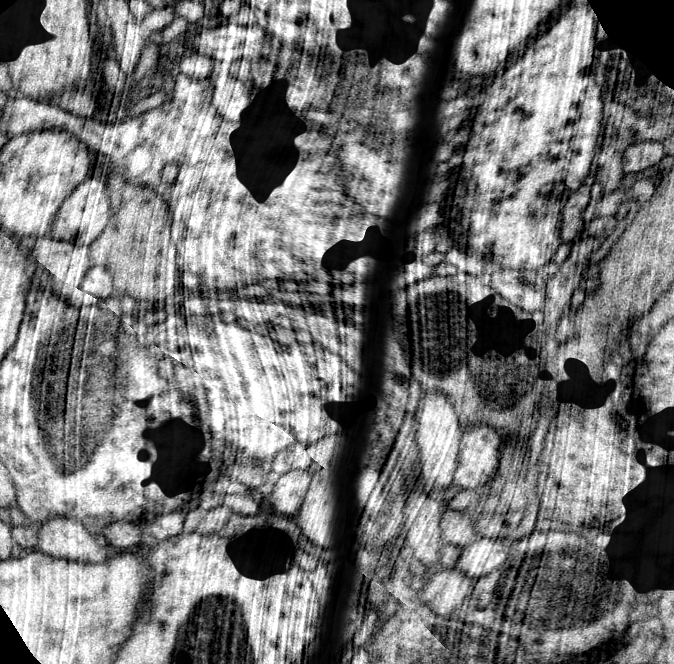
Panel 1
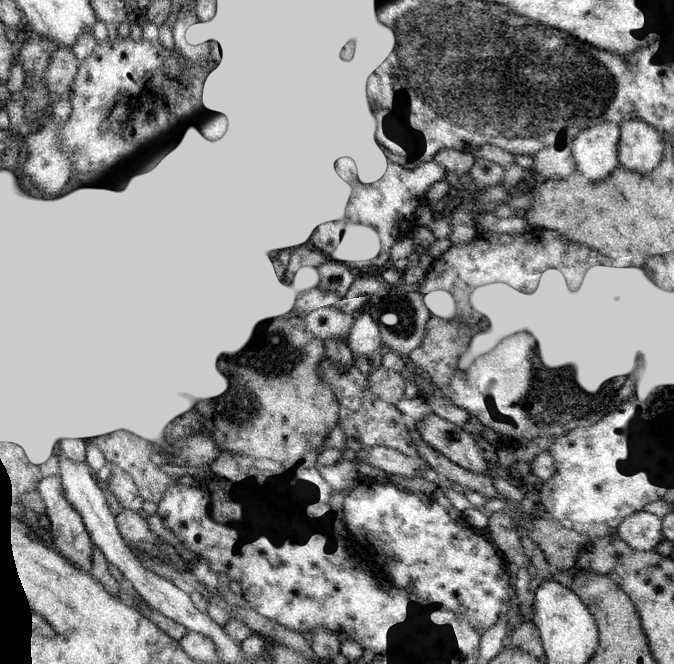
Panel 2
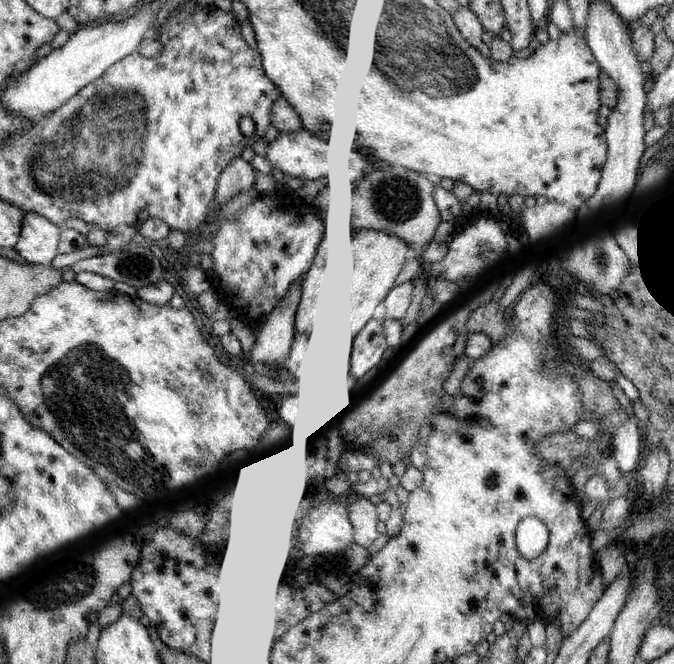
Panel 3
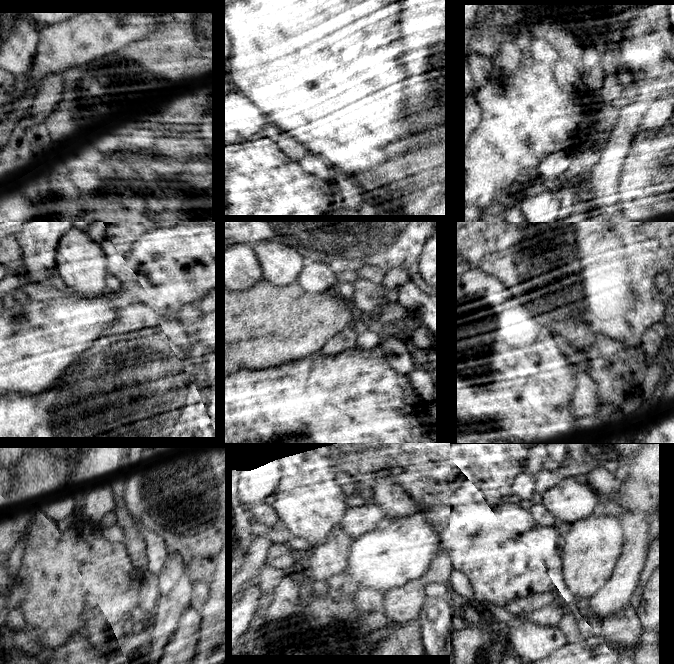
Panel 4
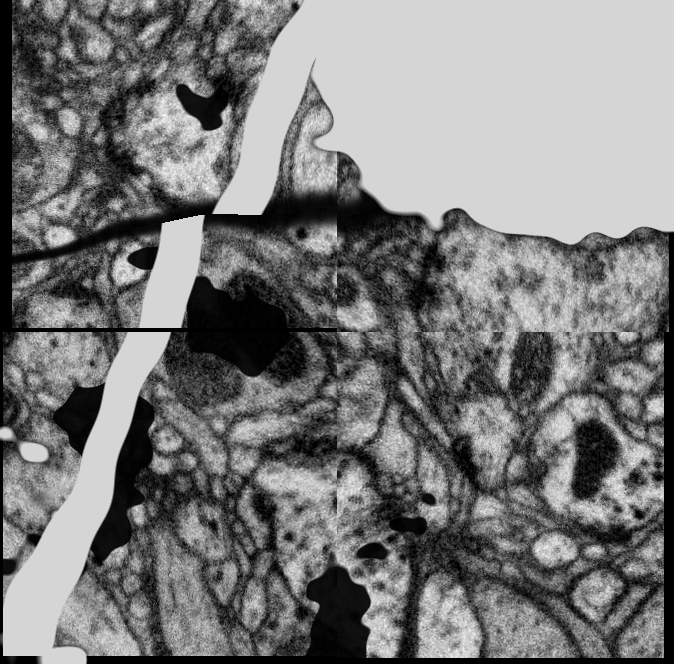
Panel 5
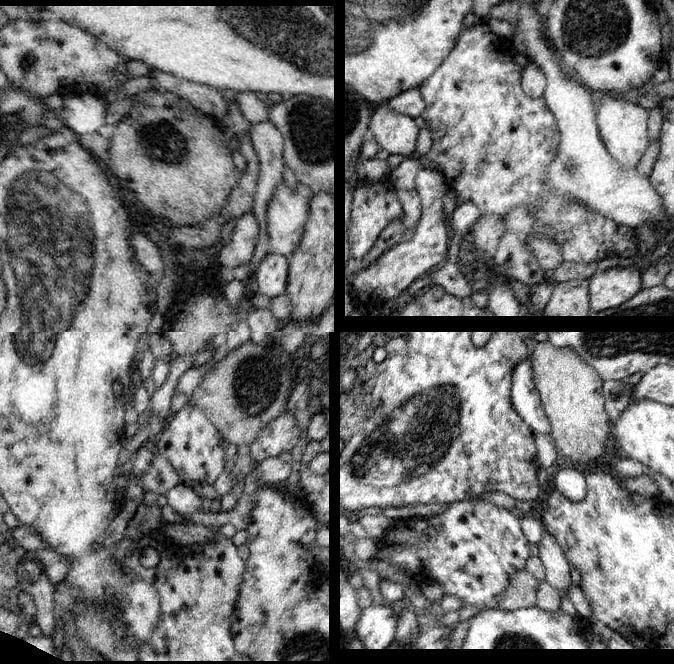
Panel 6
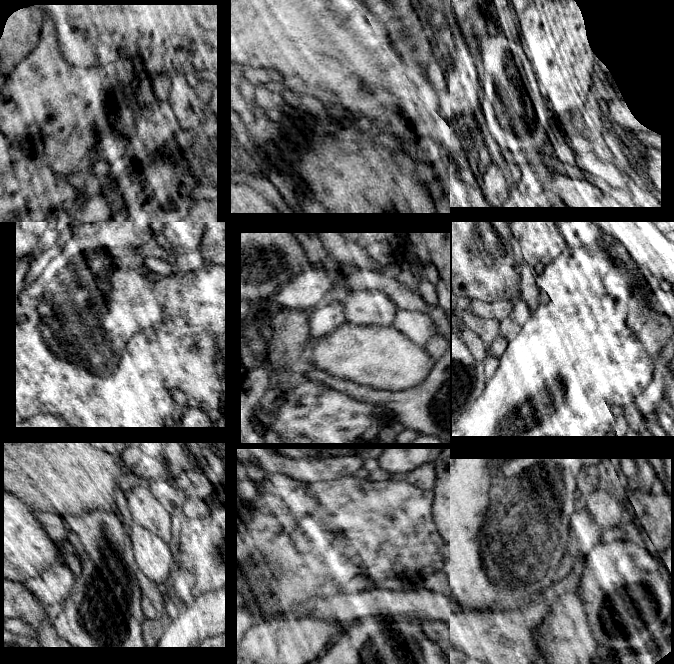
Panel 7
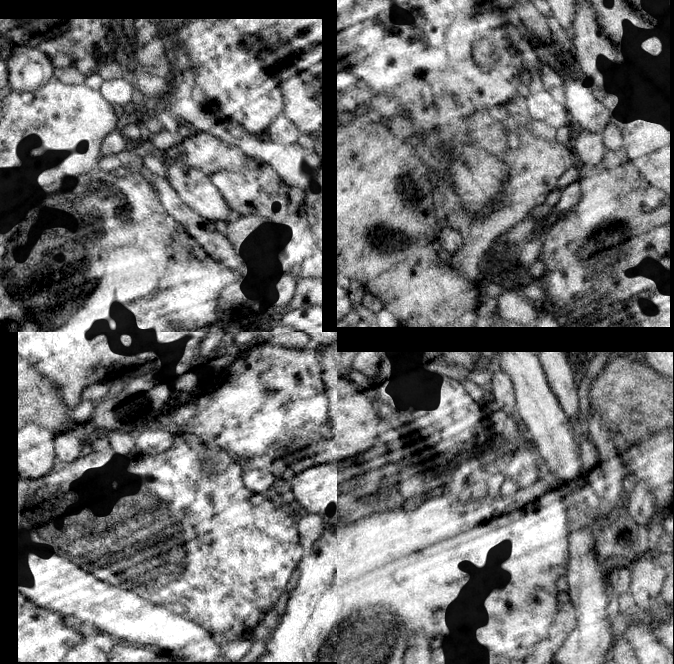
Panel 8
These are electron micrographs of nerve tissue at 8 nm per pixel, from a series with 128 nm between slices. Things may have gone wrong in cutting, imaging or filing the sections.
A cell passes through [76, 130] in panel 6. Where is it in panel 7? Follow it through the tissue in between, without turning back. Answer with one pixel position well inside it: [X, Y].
[495, 185]

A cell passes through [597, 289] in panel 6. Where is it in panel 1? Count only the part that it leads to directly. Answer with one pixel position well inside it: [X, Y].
[85, 213]

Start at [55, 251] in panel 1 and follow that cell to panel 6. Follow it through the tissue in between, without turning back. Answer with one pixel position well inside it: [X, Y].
[567, 305]

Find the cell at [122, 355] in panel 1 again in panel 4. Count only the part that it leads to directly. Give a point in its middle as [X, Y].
[141, 399]

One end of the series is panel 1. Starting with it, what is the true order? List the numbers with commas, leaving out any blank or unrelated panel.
1, 5, 4, 2, 8, 3, 7, 6

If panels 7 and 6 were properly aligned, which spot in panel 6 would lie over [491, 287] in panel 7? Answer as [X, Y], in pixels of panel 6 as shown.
[200, 139]

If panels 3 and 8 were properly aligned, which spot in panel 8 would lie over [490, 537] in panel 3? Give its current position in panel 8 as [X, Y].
[443, 50]

